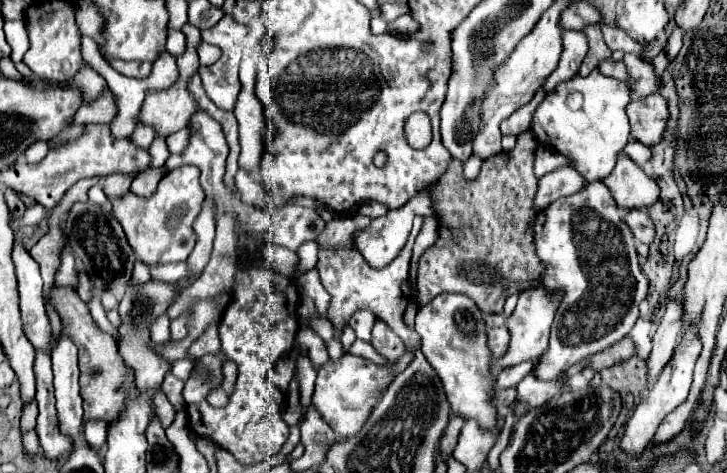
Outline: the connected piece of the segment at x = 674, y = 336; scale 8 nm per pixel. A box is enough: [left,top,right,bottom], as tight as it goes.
[646,298,684,386]

